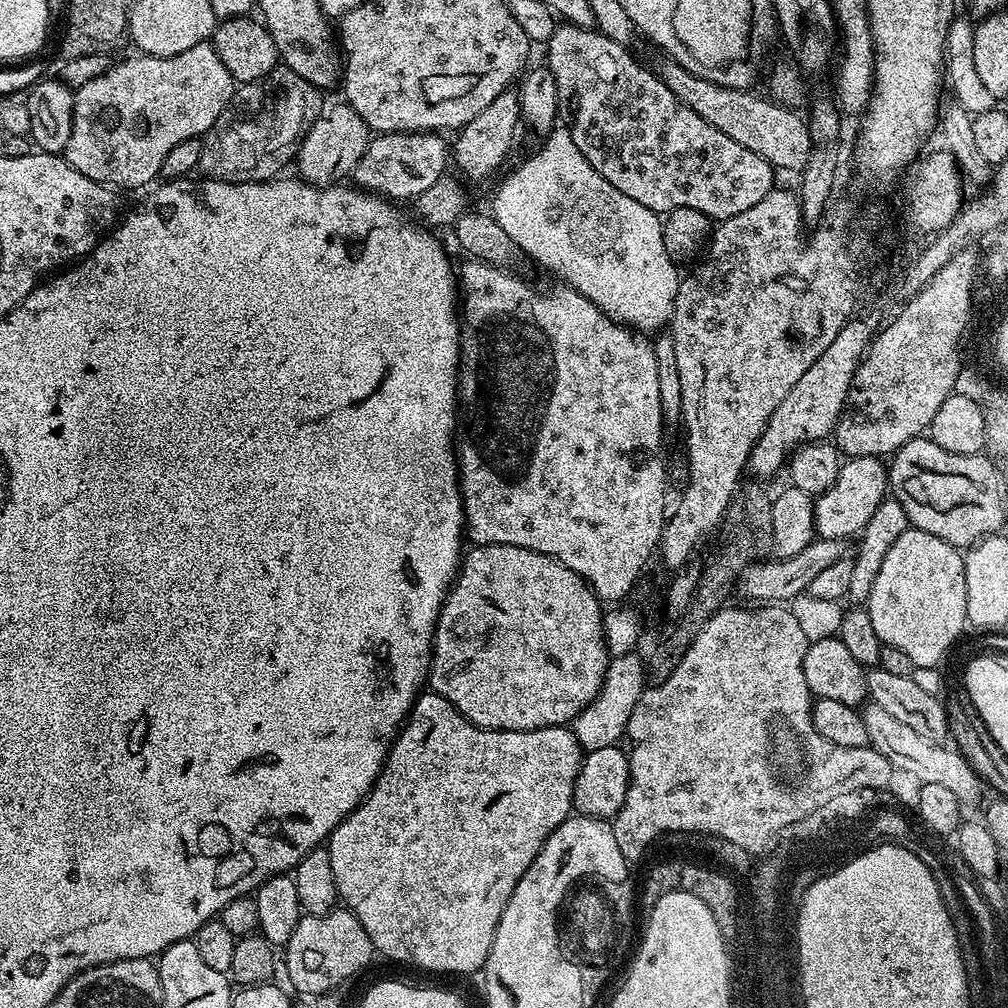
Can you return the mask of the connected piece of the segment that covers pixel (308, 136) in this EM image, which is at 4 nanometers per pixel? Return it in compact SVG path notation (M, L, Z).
M337 98L333 104L332 101L325 103L316 116L316 121L309 126L295 149L296 164L300 167L299 175L309 184L320 186L331 181L335 172L347 173L362 158L369 139L370 129L347 100Z

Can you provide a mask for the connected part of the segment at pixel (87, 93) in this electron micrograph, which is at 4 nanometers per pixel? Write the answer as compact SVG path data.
M210 42L194 44L172 56L135 55L117 64L116 61L109 63L104 71L75 89L70 140L62 153L68 164L86 174L86 178L117 189L151 185L157 179L155 176L161 175L166 154L185 140L203 137L210 126L214 126L218 114L228 106L234 91L230 70L222 66L222 58L218 58L216 48Z

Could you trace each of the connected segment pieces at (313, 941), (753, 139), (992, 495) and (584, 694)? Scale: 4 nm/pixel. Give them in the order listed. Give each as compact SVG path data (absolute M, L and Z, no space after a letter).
M340 906L321 916L301 915L283 952L282 968L288 971L289 982L298 991L314 998L323 997L336 990L343 980L348 980L355 972L362 971L367 966L368 959L374 956L370 938L366 930L362 930L362 922L358 922L354 913Z
M669 56L662 57L663 59L656 65L657 76L671 91L672 94L681 104L690 106L699 117L702 117L706 122L710 122L715 129L721 130L727 137L734 139L739 145L746 146L748 150L753 150L754 153L766 158L771 162L773 167L777 169L784 168L786 170L801 171L809 160L812 153L812 139L807 121L800 115L795 113L795 109L782 105L773 99L768 100L752 94L750 90L738 89L730 87L722 87L720 84L712 83L708 79L703 79L701 76L692 75L679 62Z
M917 438L906 442L894 453L886 471L891 495L902 506L902 510L906 510L909 525L926 534L934 534L934 538L942 538L942 542L950 546L967 550L975 544L972 536L989 536L989 529L995 528L1000 522L1006 497L998 470L987 455L950 454L950 450L942 450L942 446L938 446L931 438Z
M476 544L465 551L458 575L452 581L440 617L436 620L436 631L432 633L432 662L428 665L427 683L446 702L450 702L471 724L480 728L506 728L508 730L532 730L534 728L558 728L567 725L600 692L604 675L608 669L610 653L604 642L604 612L601 601L596 599L588 581L567 568L561 560L523 548L517 544Z

